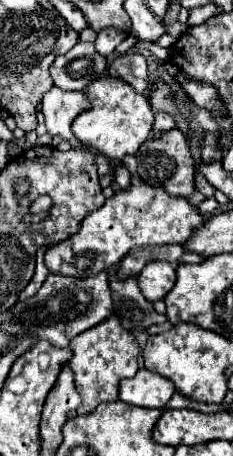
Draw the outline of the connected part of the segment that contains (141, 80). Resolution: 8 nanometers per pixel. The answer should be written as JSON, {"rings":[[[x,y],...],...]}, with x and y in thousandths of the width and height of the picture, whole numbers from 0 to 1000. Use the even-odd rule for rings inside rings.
{"rings":[[[532,116],[515,125],[498,125],[481,134],[481,143],[464,147],[464,160],[481,169],[515,169],[541,182],[558,182],[592,204],[627,204],[635,200],[635,147],[627,147],[627,129],[601,116]]]}

